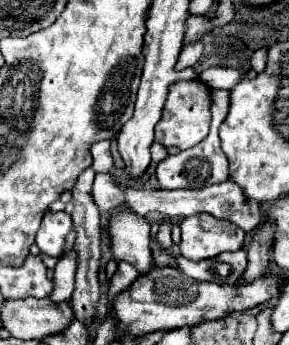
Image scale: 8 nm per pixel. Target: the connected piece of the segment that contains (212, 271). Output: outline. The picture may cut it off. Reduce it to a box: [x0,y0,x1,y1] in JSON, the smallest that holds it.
[176,249,246,285]

